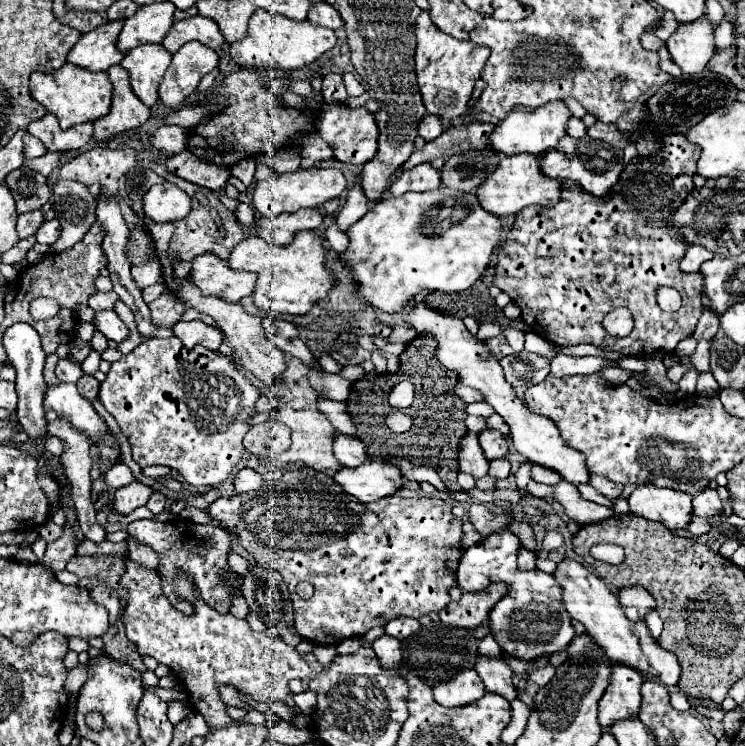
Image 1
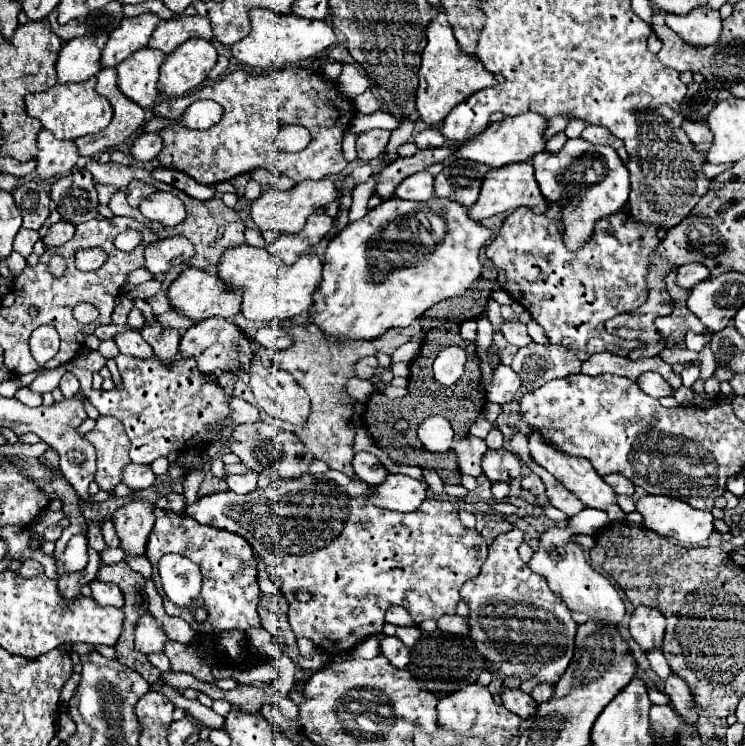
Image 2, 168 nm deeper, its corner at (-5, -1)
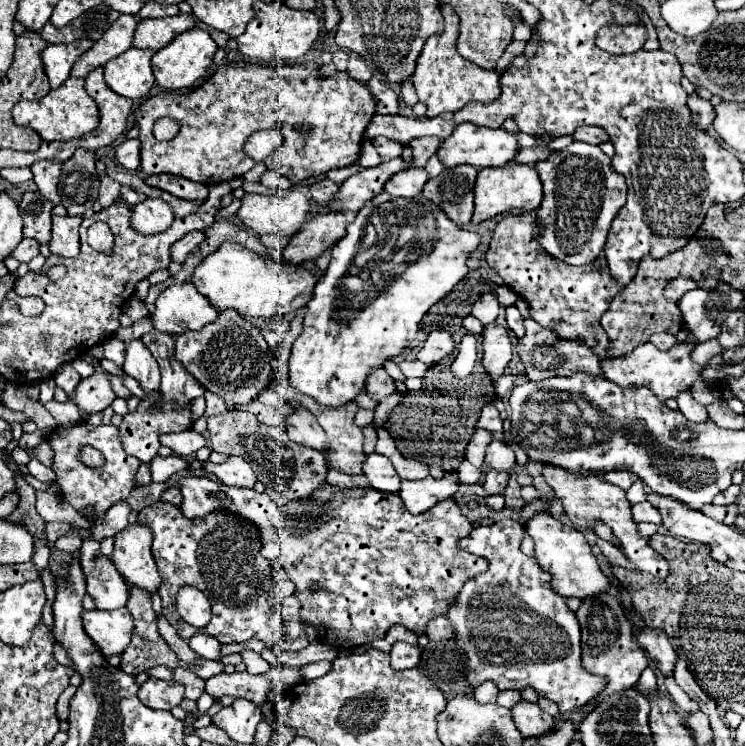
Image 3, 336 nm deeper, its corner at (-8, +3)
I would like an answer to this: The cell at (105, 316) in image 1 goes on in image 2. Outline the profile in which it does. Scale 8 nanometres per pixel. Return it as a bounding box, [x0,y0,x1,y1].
[113,330,153,358]

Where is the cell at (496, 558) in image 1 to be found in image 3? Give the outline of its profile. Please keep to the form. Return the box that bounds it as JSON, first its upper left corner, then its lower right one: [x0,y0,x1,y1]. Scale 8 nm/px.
[448,520,608,730]

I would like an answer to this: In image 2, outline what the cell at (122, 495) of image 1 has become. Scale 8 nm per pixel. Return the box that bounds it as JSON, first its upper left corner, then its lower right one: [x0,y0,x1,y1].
[113,498,155,554]

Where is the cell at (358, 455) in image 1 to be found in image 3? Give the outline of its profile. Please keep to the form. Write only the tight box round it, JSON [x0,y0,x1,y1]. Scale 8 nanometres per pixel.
[364,454,400,494]

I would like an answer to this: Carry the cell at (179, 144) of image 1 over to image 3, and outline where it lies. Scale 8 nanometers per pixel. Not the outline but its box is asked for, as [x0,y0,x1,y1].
[116,140,140,172]

